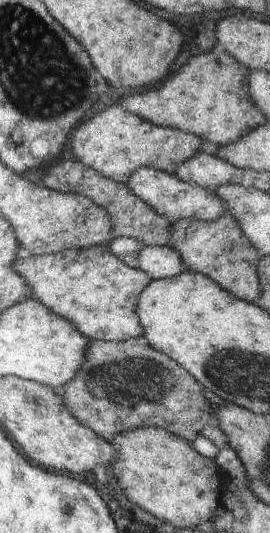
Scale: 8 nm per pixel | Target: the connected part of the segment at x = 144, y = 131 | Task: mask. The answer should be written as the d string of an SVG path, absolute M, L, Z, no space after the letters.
M108 106L74 128L68 145L75 159L84 166L100 172L114 182L126 184L130 176L142 167L157 168L174 174L178 166L200 152L203 143L204 140L195 134L158 126L128 112L122 106Z

